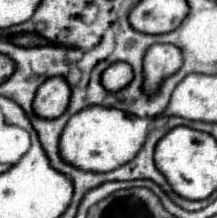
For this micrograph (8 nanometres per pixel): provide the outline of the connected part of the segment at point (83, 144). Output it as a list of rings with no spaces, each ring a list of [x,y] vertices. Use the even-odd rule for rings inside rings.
[[[88,106],[76,112],[60,136],[60,156],[82,170],[90,172],[110,172],[126,162],[130,162],[142,148],[148,134],[148,118],[130,116],[118,108]]]

